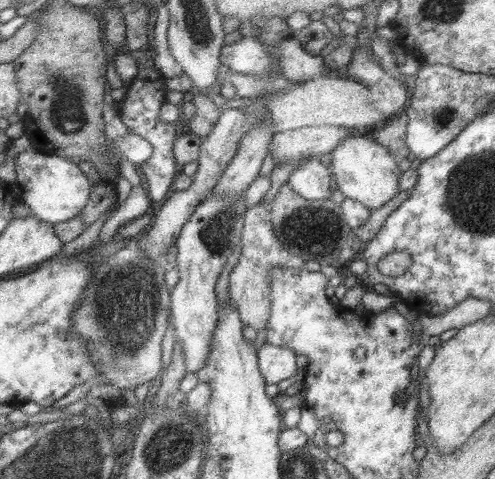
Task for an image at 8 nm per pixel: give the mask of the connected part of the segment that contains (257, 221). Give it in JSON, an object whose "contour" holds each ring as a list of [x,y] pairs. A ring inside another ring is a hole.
{"contour":[[[270,203],[252,204],[247,207],[243,218],[243,228],[240,236],[240,257],[228,276],[227,291],[236,311],[239,313],[243,325],[249,325],[257,332],[264,328],[269,320],[270,313],[270,286],[269,275],[272,268],[302,268],[304,261],[289,251],[275,236],[270,218]]]}

